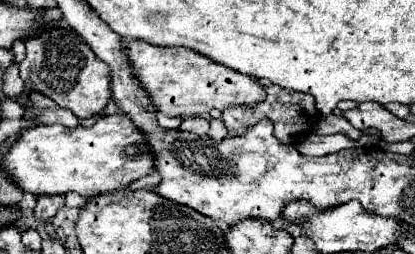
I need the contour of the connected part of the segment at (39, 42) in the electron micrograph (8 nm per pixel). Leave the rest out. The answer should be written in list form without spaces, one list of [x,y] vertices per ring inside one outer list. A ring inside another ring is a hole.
[[[49,29],[47,33],[29,39],[27,55],[19,63],[19,75],[27,91],[39,91],[51,97],[59,107],[69,109],[75,117],[87,119],[99,115],[111,101],[109,65],[99,61],[73,29]]]

